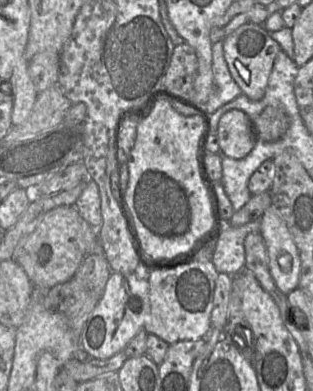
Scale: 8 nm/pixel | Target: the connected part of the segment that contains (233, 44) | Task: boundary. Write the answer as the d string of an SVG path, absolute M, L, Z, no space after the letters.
M248 24L230 33L223 40L222 46L229 72L243 94L254 101L262 100L274 60L282 51L280 45L260 25Z

